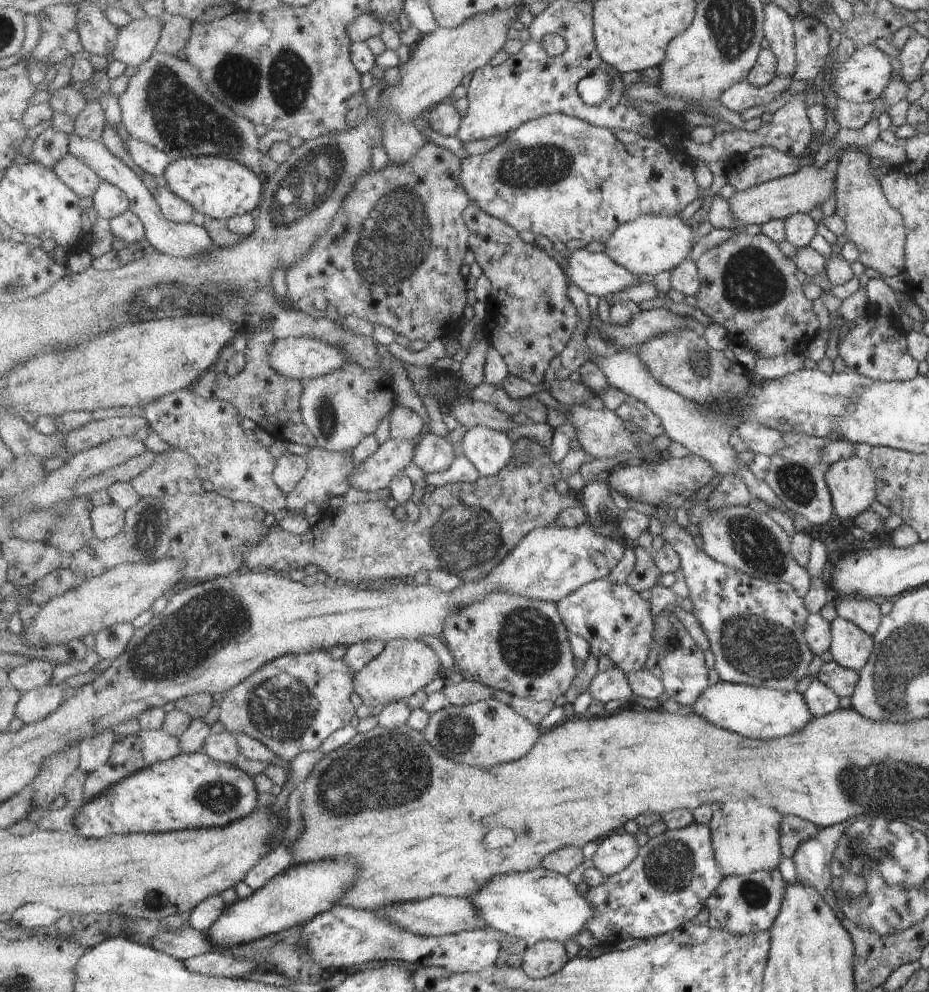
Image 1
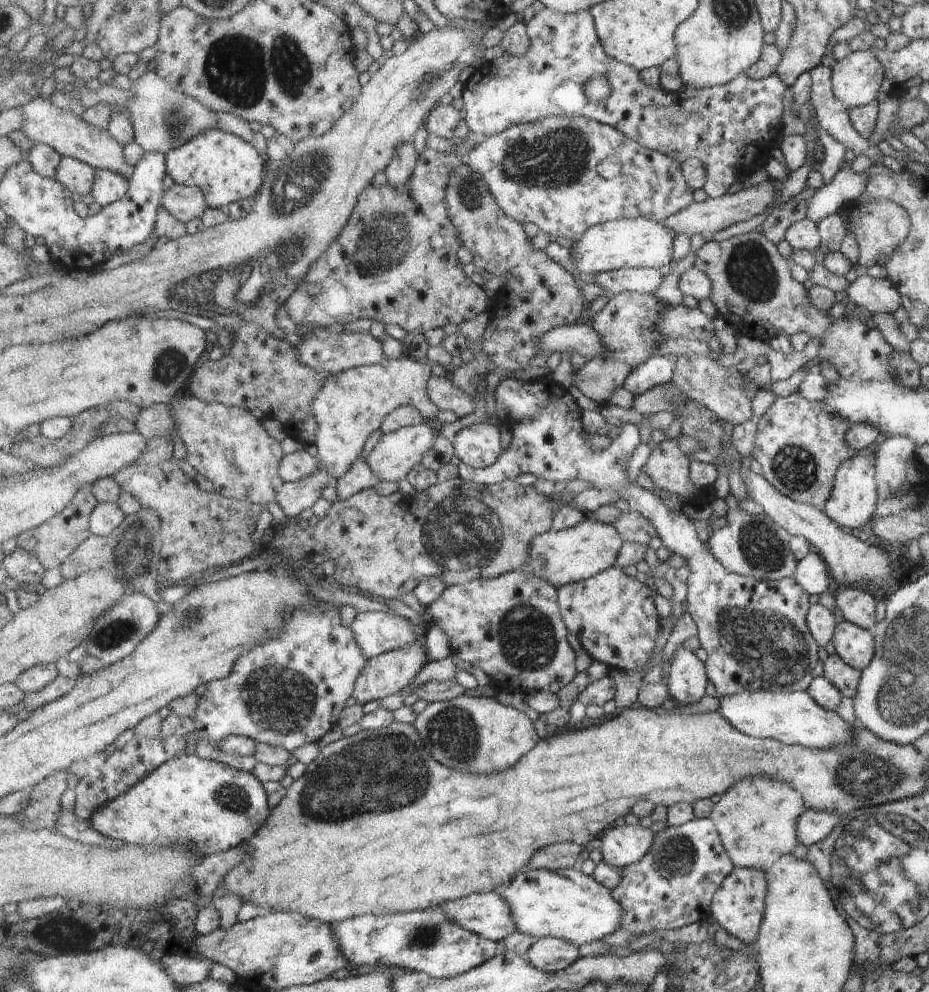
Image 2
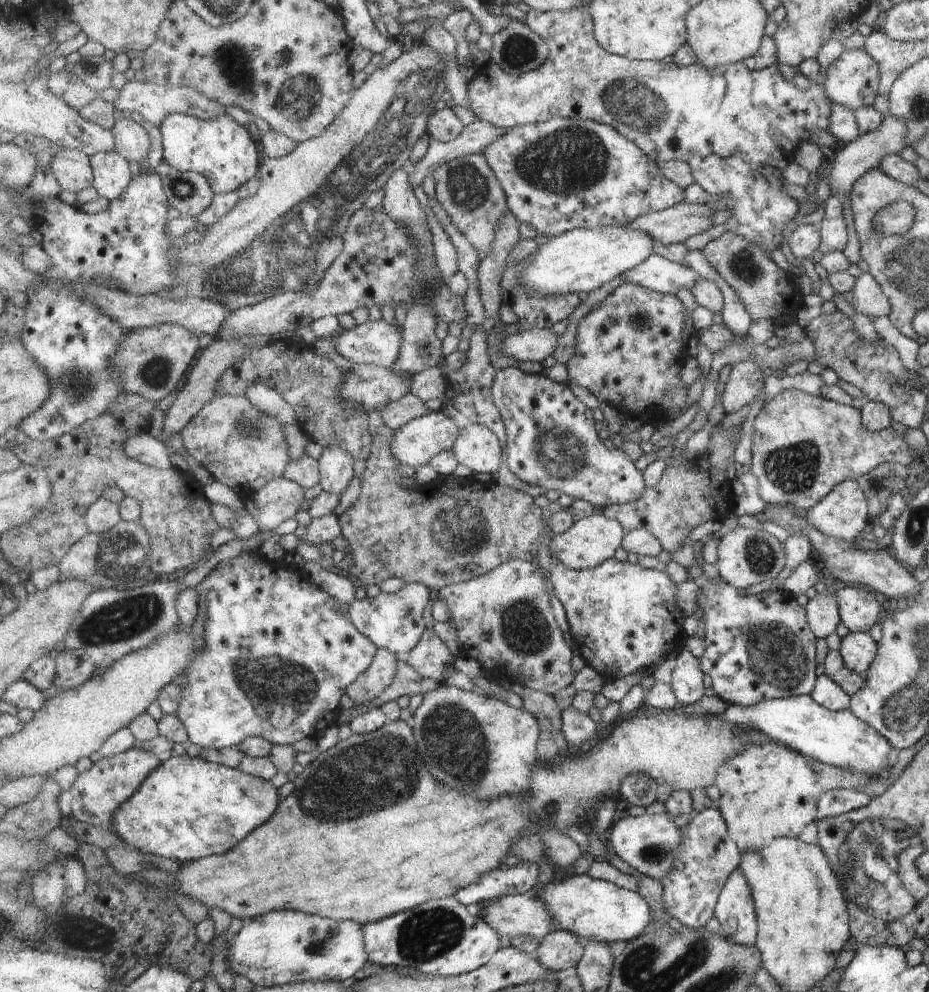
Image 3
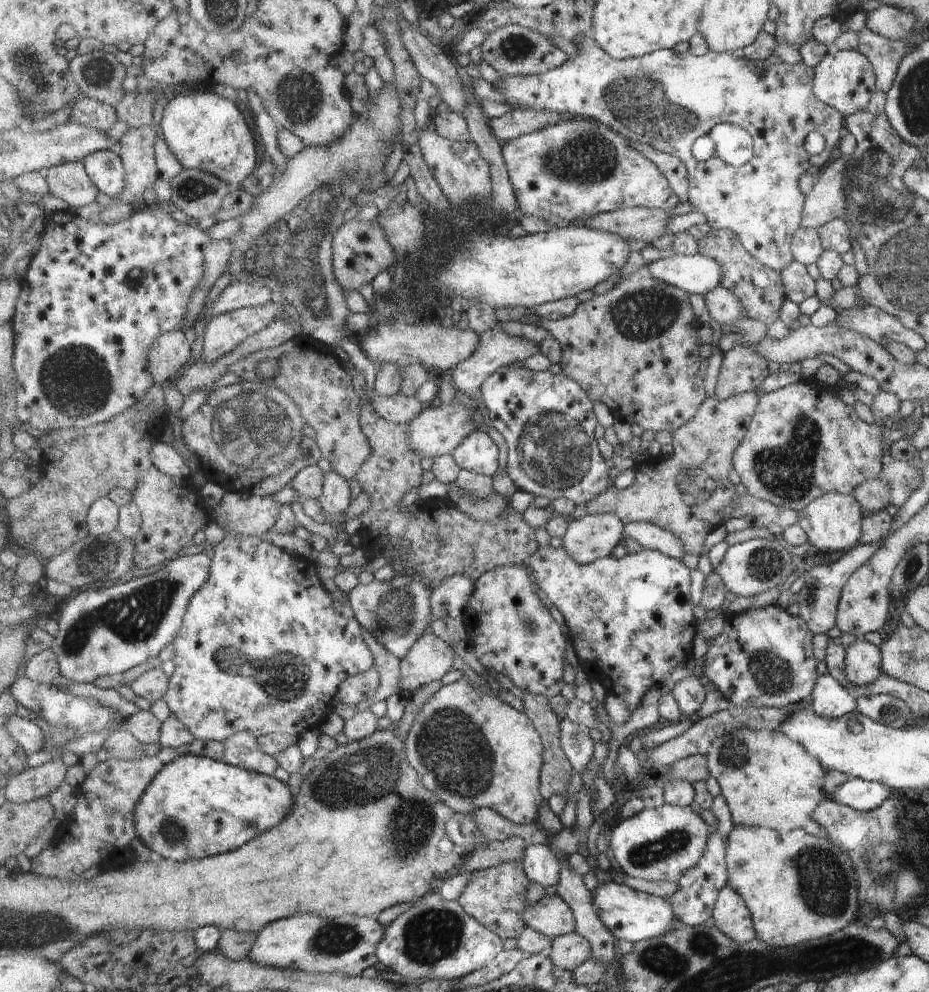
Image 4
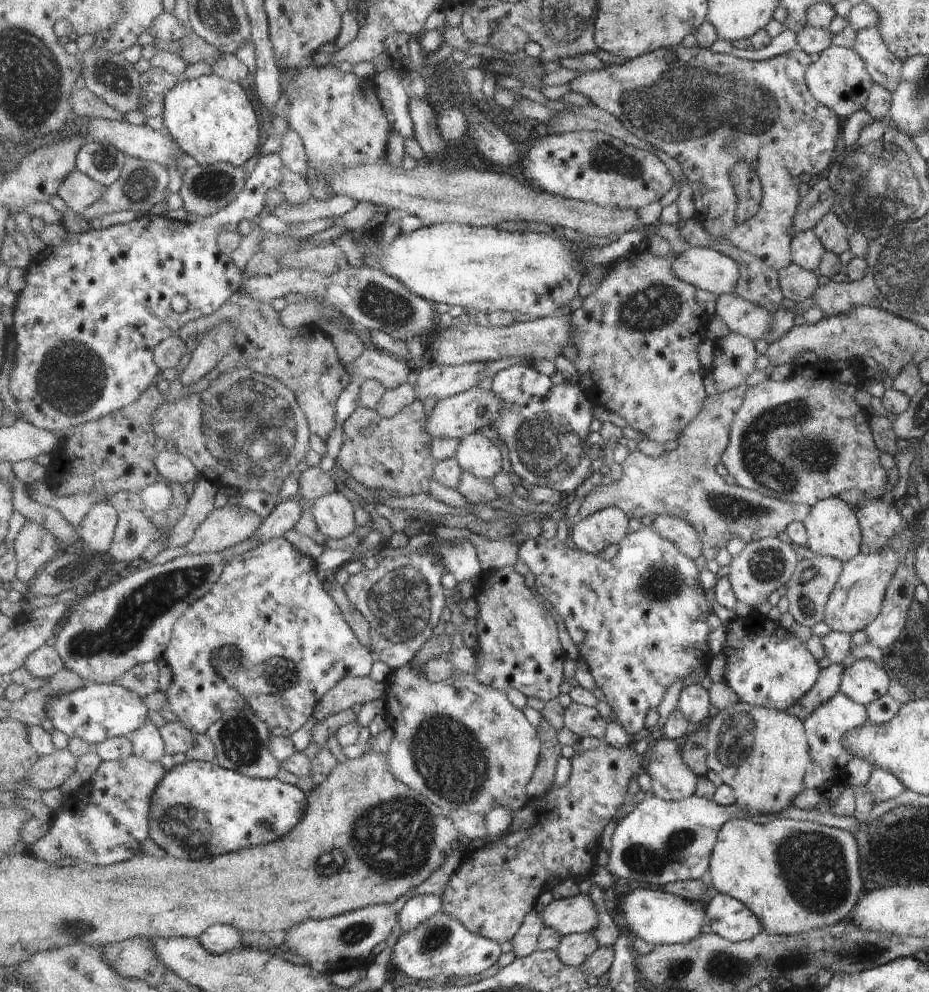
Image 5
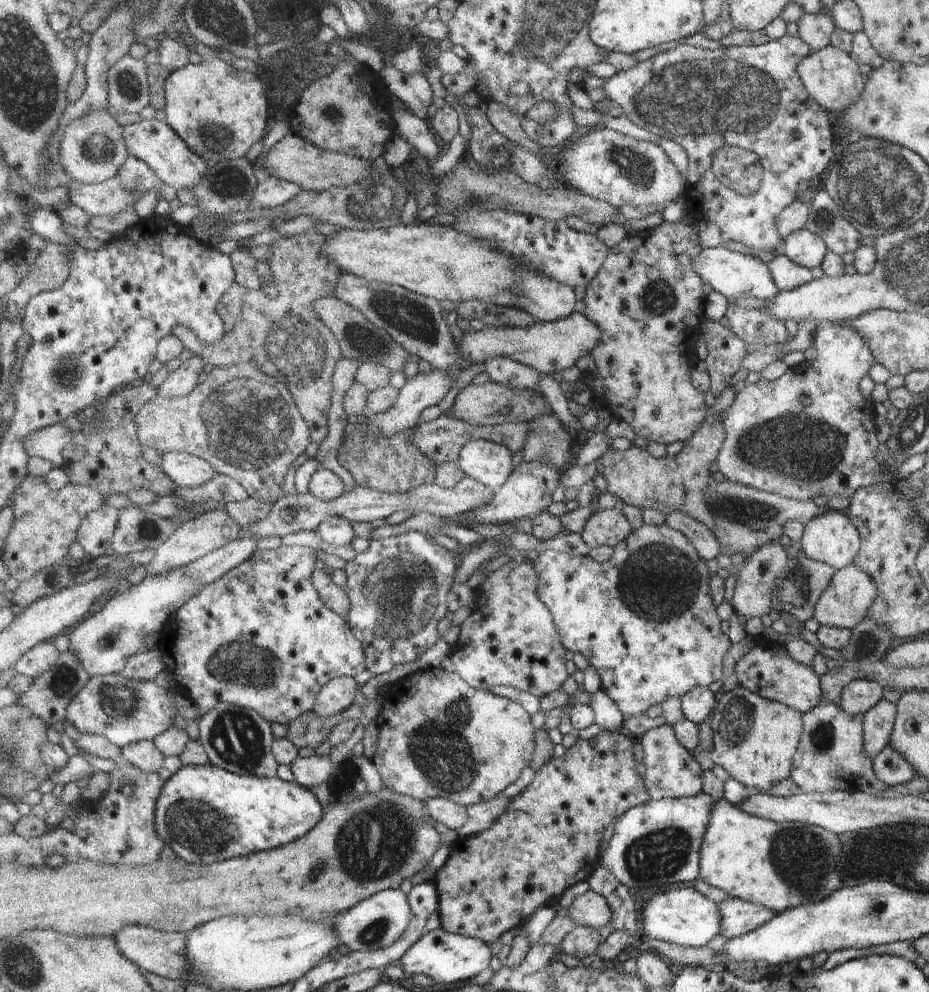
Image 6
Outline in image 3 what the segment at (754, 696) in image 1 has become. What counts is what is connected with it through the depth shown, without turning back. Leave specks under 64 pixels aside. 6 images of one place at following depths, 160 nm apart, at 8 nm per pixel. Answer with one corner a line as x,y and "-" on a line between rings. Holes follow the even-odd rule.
809,695
760,700
748,707
728,704
721,717
734,725
758,730
774,743
793,749
805,758
815,759
827,766
871,773
877,778
888,774
895,761
895,752
890,744
870,726
853,716
848,708
830,711
818,705

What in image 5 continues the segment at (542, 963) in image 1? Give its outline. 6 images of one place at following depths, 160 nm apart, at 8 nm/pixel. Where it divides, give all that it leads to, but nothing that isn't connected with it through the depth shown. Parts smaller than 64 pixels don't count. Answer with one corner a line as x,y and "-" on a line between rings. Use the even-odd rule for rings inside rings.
592,932
573,933
561,939
561,944
556,951
565,964
581,968
584,962
600,947

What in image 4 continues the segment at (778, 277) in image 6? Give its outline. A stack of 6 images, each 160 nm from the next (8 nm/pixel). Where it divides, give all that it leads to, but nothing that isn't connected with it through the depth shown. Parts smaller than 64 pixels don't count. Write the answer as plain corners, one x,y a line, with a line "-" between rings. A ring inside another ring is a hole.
791,259
780,271
784,296
798,305
807,296
814,296
814,280
811,279
805,266

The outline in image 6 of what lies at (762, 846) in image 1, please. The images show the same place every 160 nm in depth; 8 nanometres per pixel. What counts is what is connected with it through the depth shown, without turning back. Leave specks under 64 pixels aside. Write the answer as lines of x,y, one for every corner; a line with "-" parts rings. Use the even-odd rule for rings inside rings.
738,686
728,692
719,693
715,710
707,721
714,735
710,759
727,772
729,779
744,785
749,793
765,793
769,787
790,776
792,756
797,748
802,729
800,712
784,704
757,696

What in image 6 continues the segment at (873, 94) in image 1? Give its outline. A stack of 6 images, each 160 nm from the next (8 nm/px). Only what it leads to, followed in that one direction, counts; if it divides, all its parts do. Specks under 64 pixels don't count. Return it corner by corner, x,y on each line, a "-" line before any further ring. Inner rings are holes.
830,44
803,57
797,63
796,73
807,94
826,112
838,113
850,107
864,89
865,78
859,74
856,62
846,52

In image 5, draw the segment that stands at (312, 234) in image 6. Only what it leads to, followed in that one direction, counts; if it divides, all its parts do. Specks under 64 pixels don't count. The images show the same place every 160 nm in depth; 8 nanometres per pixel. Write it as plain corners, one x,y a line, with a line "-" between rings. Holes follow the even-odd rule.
243,288
239,289
232,298
224,304
215,314
206,317
199,317
194,321
188,322
181,328
178,334
184,341
189,336
195,336
196,340
201,340
205,333
215,328
223,321
233,321
238,326
236,334
236,344
229,351
223,360
216,366
216,370
222,375
223,373
249,367
255,372
262,375
276,378
284,385
292,389
300,402
301,408
304,409
308,416
308,421
313,433
317,433
325,442
331,438
333,430
337,428
337,400
339,394
351,384
353,378
340,361
336,345
332,343
328,336
325,336
315,326
302,326
297,330
285,328
280,321
280,313
275,312
267,303
260,303
250,297

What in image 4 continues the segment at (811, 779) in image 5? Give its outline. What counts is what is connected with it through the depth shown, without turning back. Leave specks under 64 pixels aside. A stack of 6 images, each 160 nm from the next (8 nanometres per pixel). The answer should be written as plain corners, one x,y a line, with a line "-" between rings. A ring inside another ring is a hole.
828,674
816,678
809,698
813,712
828,719
836,719
856,710
854,698

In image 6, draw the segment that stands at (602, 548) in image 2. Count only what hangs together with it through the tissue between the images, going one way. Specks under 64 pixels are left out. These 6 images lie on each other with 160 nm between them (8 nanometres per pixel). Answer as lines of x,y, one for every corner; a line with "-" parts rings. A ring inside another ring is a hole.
619,508
600,509
586,521
580,534
590,548
611,546
615,548
633,532
629,520

